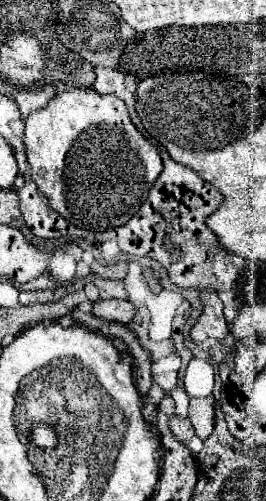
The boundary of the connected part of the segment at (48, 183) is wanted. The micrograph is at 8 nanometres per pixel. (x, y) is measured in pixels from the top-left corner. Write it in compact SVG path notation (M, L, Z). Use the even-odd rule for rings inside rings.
M92 88L64 90L56 94L46 108L32 112L26 120L24 146L38 192L48 198L52 210L84 230L102 232L126 224L140 210L156 176L162 172L158 150L134 128L126 104L116 96L102 96Z

